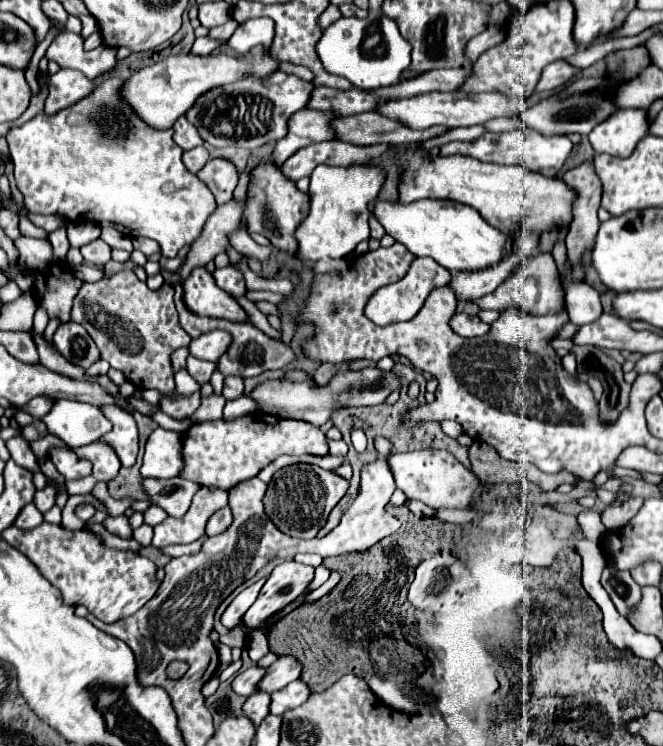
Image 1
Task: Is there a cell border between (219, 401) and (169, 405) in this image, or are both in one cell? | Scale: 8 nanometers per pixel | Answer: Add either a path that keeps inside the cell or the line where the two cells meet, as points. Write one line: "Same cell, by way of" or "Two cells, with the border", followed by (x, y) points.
Two cells, with the border (190, 419), (190, 416), (193, 416), (194, 412), (200, 407), (201, 398)

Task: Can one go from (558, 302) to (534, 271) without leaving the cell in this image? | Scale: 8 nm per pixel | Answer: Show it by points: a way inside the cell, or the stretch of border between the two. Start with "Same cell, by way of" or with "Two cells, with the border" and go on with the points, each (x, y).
Same cell, by way of (546, 284)

